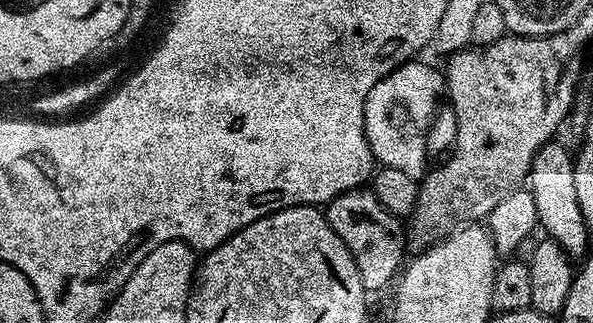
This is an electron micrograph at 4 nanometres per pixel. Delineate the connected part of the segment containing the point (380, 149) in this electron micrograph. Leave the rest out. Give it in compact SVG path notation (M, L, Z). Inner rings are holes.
M423 59L402 63L372 87L364 103L364 133L378 164L402 170L415 180L426 174L425 161L429 158L427 130L445 92L444 74Z

